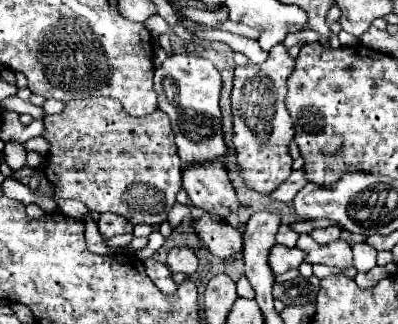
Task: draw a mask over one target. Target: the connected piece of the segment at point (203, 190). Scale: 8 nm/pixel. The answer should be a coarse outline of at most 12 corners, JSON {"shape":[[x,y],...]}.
{"shape":[[221,162],[187,166],[189,200],[215,220],[239,208]]}

